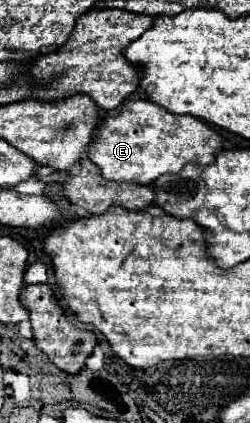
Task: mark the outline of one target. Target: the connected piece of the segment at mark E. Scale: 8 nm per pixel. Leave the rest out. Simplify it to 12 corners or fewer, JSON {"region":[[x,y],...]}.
{"region":[[147,101],[103,117],[89,159],[107,181],[153,185],[207,167],[225,139]]}

